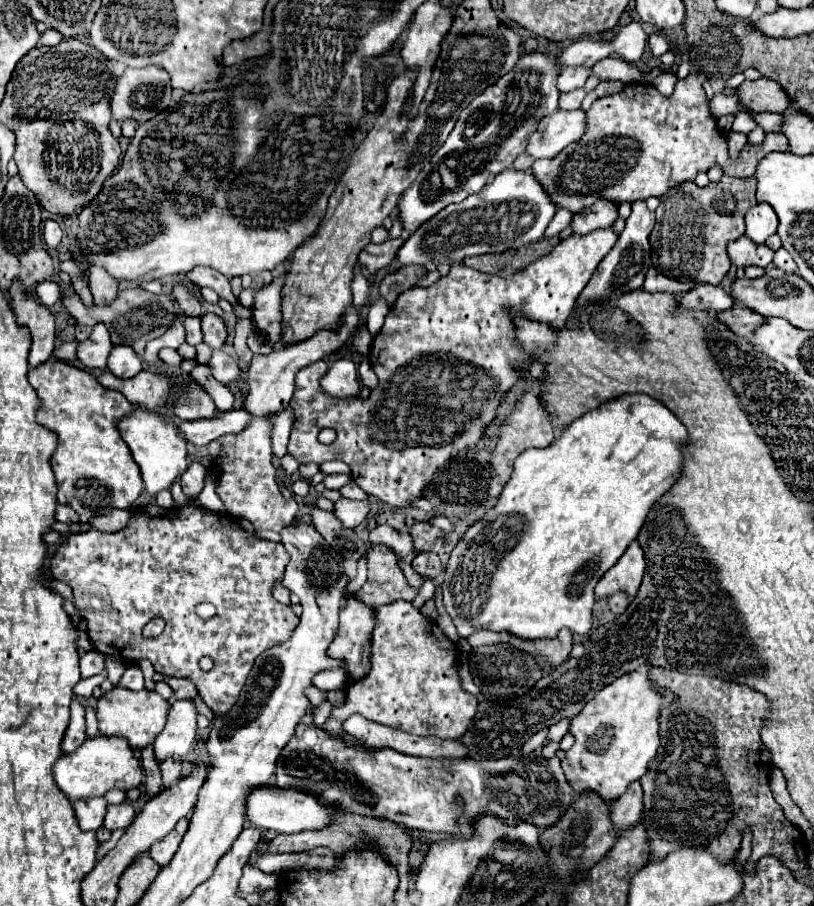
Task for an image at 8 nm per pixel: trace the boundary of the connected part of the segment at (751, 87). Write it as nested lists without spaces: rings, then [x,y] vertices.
[[[760,77],[758,81],[745,80],[736,89],[736,94],[742,105],[758,113],[784,113],[792,107],[788,93],[776,81],[770,81],[766,77]]]

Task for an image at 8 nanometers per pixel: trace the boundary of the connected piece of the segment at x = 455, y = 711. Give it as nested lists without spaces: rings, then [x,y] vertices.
[[[394,601],[390,605],[382,605],[374,611],[374,631],[372,631],[372,651],[370,651],[370,671],[356,681],[354,685],[348,687],[348,695],[346,695],[346,703],[342,707],[332,707],[328,721],[320,727],[326,733],[340,737],[348,747],[362,747],[364,743],[360,743],[358,739],[354,739],[352,735],[348,735],[342,729],[342,723],[352,715],[358,713],[374,723],[380,725],[388,725],[394,729],[402,729],[406,733],[414,733],[414,735],[434,735],[440,739],[460,739],[474,713],[478,707],[478,699],[470,693],[466,693],[460,685],[458,673],[456,673],[456,647],[454,643],[438,629],[438,625],[430,619],[426,619],[416,607],[412,607],[408,601]]]

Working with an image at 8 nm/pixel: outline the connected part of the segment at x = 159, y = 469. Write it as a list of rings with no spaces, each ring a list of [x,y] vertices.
[[[134,407],[130,415],[122,417],[118,421],[118,431],[126,445],[130,447],[134,461],[140,467],[142,479],[144,479],[144,489],[150,495],[156,495],[162,489],[168,489],[180,475],[188,469],[190,457],[188,457],[188,443],[186,437],[178,431],[178,427],[170,421],[164,421],[164,417],[156,411],[148,411],[144,407]]]

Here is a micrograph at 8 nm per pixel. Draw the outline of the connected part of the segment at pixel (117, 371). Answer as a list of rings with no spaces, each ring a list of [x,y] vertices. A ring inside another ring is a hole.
[[[118,345],[108,357],[108,371],[120,379],[130,379],[142,371],[142,361],[128,345]]]

